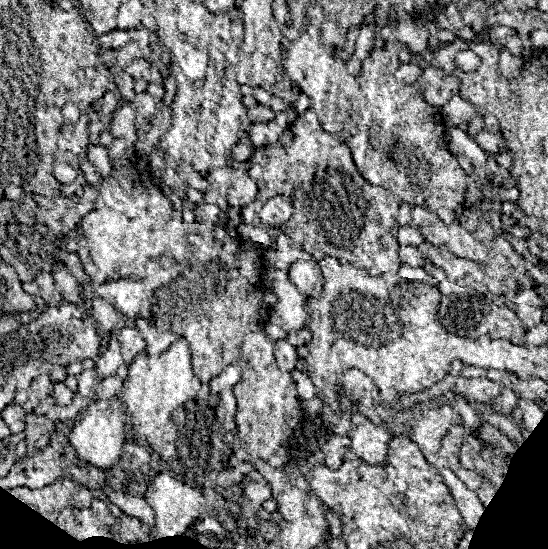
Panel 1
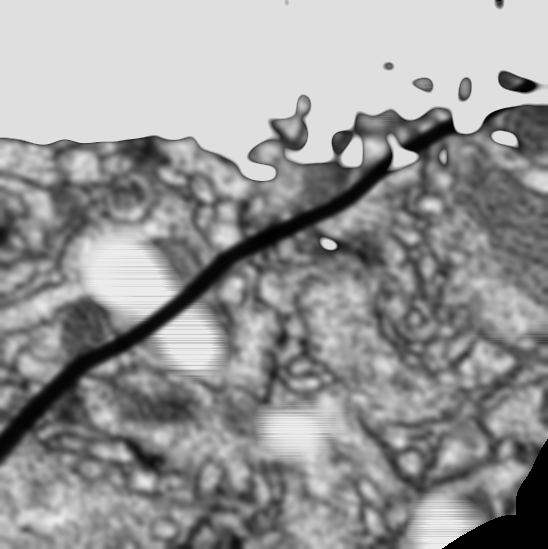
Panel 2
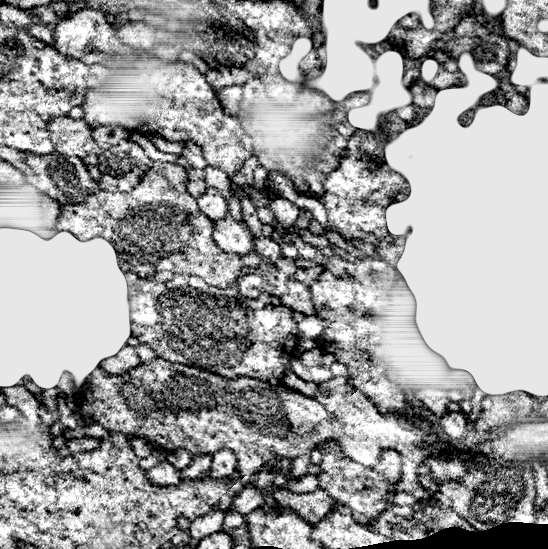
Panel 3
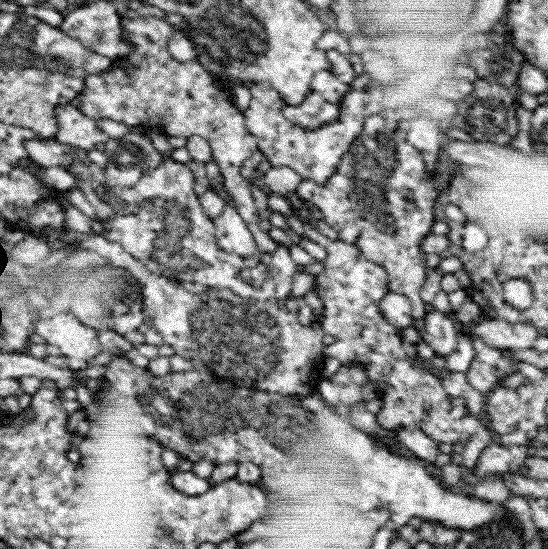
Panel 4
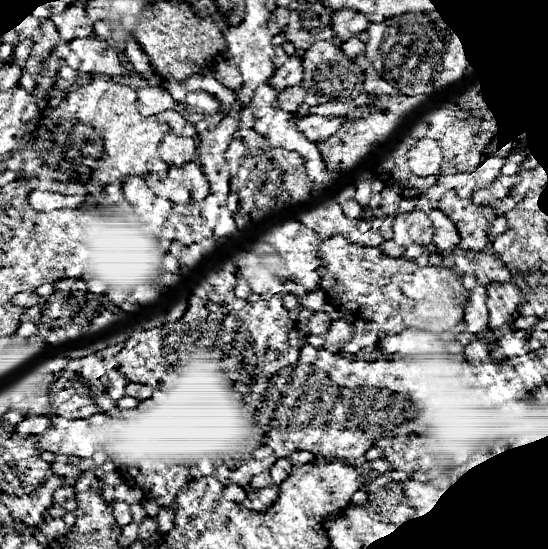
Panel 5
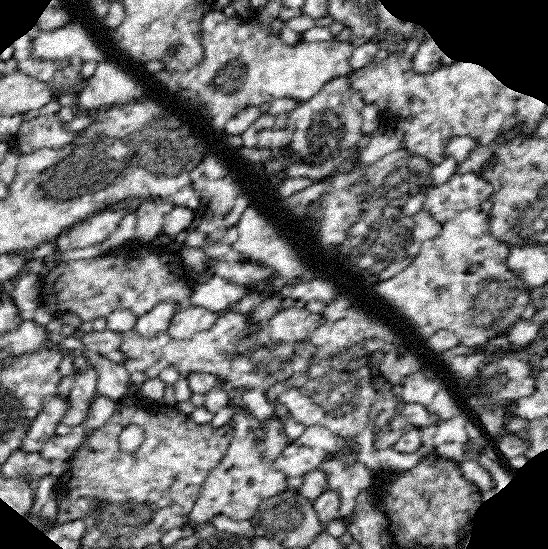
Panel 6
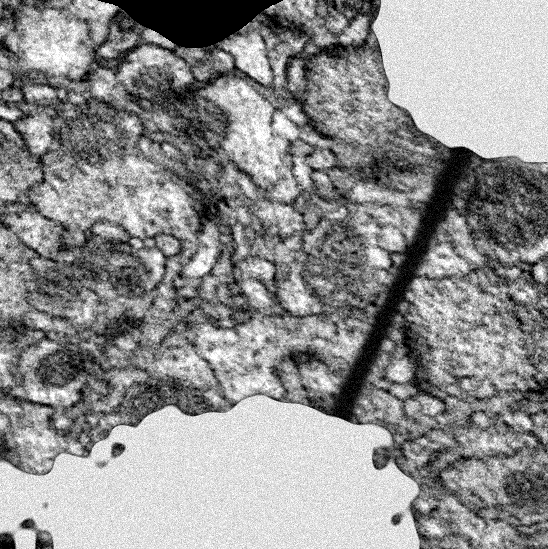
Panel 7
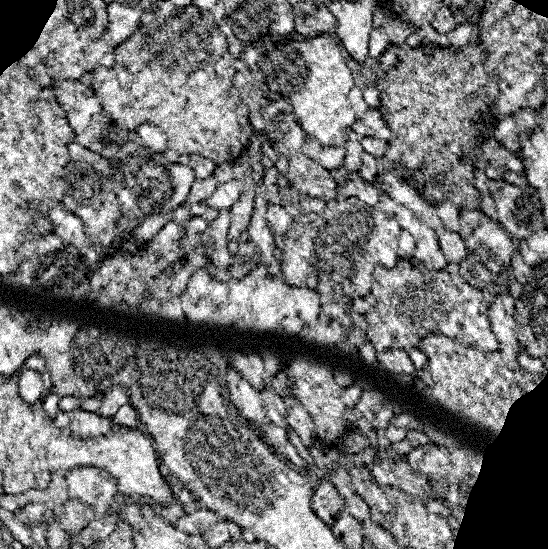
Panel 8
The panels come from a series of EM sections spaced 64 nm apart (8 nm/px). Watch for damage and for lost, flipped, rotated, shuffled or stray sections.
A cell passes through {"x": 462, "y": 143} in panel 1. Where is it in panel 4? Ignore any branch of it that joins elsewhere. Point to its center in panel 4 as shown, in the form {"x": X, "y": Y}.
{"x": 170, "y": 461}

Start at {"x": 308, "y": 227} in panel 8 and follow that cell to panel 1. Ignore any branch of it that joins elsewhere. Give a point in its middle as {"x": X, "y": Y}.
{"x": 128, "y": 201}

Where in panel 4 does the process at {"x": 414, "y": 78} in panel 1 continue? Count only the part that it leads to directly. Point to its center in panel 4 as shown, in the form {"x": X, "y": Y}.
{"x": 248, "y": 472}

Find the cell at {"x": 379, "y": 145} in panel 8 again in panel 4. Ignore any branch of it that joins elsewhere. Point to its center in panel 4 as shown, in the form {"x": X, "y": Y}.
{"x": 380, "y": 68}

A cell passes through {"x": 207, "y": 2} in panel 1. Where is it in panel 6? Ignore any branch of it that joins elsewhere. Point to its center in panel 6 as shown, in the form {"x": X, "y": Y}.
{"x": 99, "y": 228}

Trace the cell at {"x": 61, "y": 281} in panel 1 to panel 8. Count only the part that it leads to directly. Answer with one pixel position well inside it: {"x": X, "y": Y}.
{"x": 453, "y": 248}

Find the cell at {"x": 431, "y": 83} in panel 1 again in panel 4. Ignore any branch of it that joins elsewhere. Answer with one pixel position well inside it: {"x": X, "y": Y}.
{"x": 222, "y": 473}

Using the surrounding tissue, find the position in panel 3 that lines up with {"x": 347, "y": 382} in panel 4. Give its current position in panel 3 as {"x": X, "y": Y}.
{"x": 318, "y": 362}

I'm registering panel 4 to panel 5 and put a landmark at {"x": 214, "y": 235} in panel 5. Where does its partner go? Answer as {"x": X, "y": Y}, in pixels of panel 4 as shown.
{"x": 307, "y": 172}

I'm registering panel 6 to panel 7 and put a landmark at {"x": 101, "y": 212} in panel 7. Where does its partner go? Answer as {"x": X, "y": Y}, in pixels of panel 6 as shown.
{"x": 423, "y": 265}

